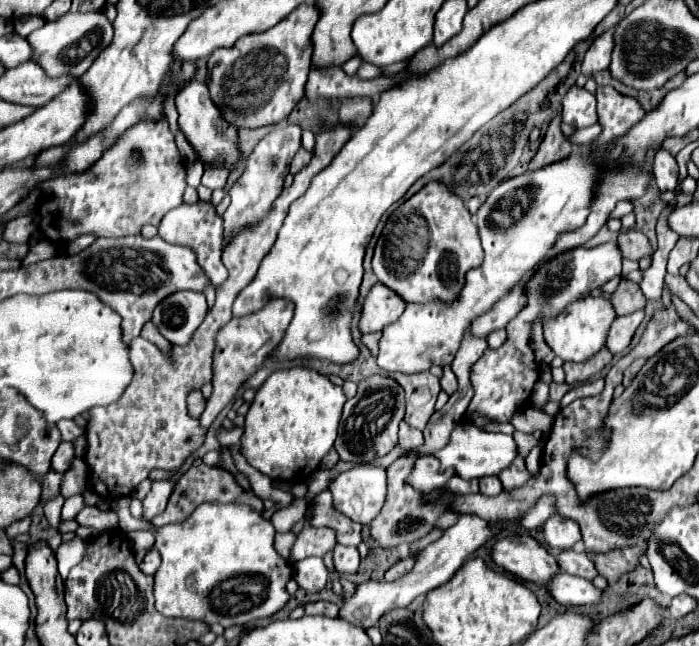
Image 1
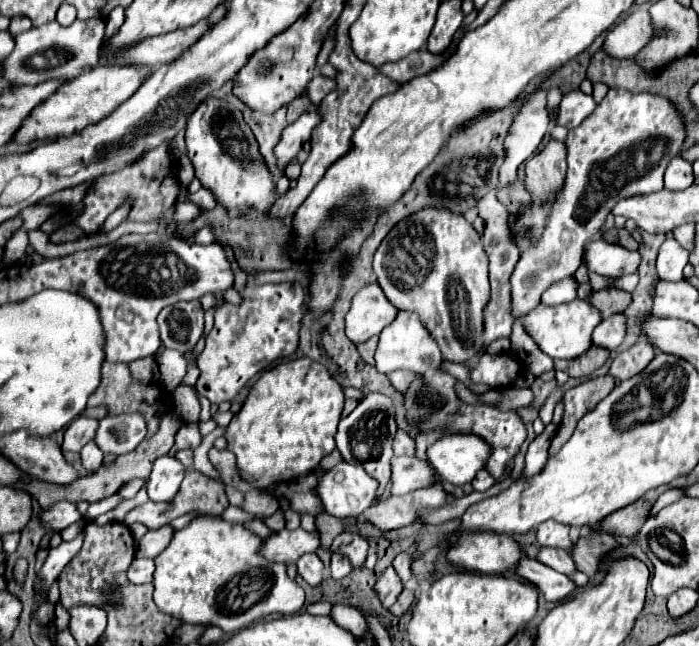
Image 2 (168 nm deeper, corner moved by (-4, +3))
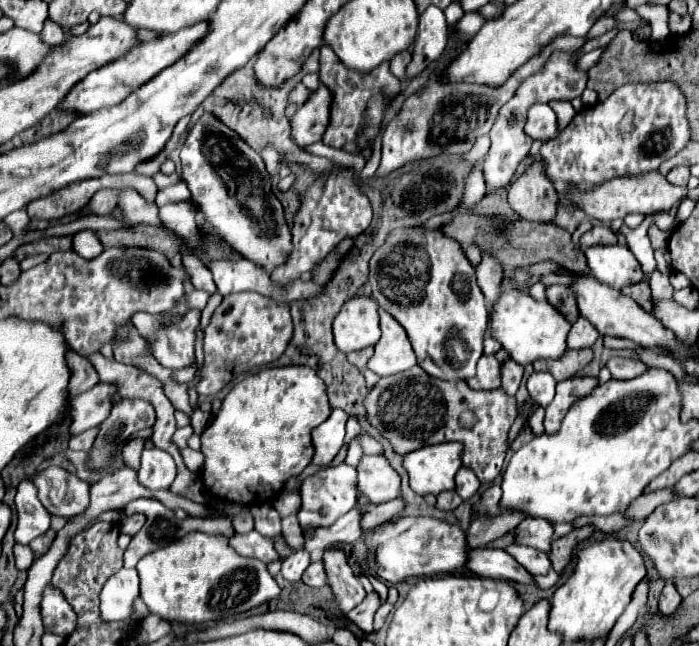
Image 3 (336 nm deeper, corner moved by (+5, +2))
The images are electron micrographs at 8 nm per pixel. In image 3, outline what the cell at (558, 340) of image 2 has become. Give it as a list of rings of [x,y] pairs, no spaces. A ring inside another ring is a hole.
[[[504,290],[500,300],[496,302],[496,310],[492,314],[492,338],[496,338],[510,356],[526,366],[538,358],[562,358],[566,352],[566,336],[570,332],[570,322],[548,302],[538,302],[526,292]]]

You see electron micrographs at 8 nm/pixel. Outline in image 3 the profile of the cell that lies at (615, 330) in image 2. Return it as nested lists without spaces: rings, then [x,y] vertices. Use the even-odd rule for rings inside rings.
[[[580,318],[572,324],[572,330],[568,334],[568,348],[580,350],[580,348],[592,348],[596,340],[600,338],[600,332],[588,322],[586,318]]]

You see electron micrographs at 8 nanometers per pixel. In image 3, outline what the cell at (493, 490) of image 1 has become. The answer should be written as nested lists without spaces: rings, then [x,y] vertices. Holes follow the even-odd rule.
[[[460,468],[460,474],[456,474],[456,492],[462,496],[462,500],[470,500],[480,488],[480,480],[470,468]]]

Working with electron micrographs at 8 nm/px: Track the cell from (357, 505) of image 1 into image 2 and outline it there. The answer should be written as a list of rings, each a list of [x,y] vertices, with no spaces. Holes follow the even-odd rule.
[[[341,461],[333,469],[325,471],[317,485],[317,495],[325,511],[333,517],[357,517],[373,501],[377,491],[377,481],[361,469]]]

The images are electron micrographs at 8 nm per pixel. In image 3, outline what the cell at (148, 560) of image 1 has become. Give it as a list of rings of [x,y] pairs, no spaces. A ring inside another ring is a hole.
[[[120,568],[114,576],[110,576],[100,594],[102,618],[108,622],[128,618],[132,602],[138,598],[138,586],[140,578],[134,568]]]

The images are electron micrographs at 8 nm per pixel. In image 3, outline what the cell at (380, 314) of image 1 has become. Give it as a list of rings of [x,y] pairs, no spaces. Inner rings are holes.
[[[370,294],[346,300],[336,314],[332,328],[334,342],[344,354],[376,344],[380,338],[378,302]]]

